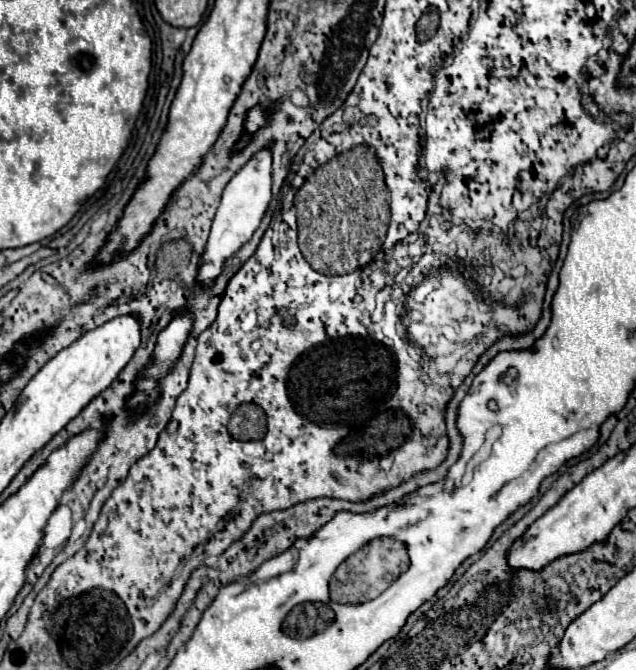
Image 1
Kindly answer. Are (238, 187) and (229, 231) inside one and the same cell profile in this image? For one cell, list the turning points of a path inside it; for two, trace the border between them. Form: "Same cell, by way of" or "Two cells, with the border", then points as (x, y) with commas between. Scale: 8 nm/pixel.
Same cell, by way of (233, 209)

